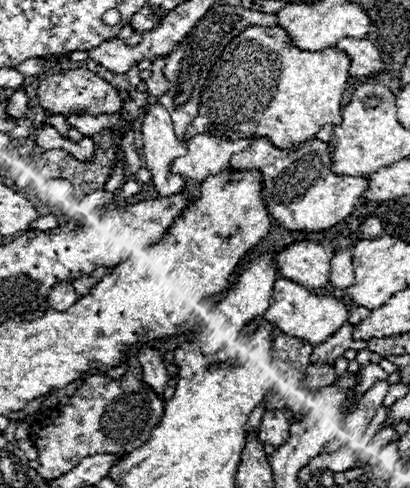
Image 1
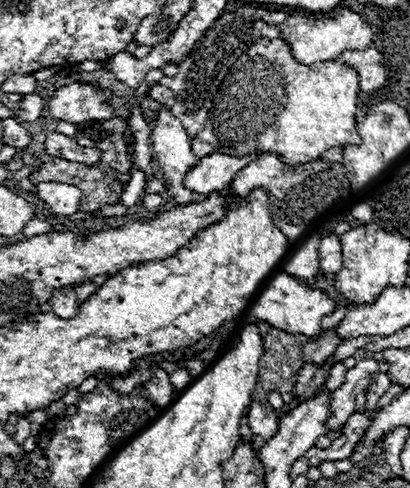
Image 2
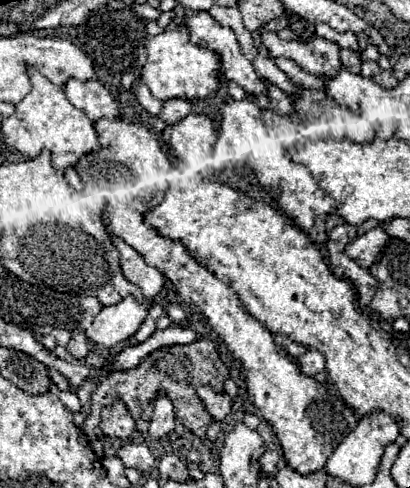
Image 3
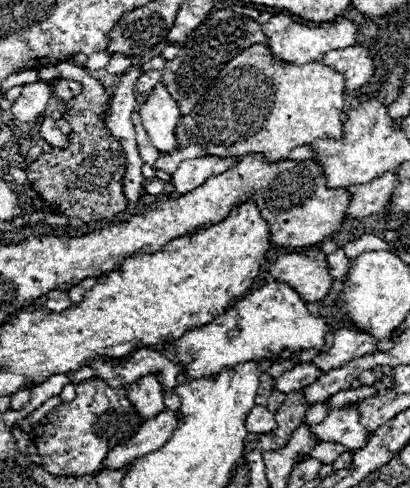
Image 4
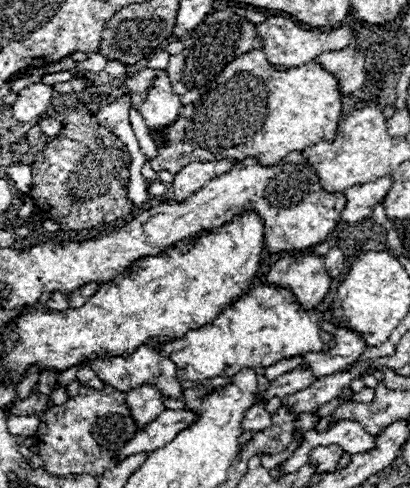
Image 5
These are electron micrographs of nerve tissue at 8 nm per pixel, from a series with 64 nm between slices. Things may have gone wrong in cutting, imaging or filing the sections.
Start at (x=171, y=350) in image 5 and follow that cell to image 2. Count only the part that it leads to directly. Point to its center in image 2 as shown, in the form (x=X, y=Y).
(x=286, y=303)

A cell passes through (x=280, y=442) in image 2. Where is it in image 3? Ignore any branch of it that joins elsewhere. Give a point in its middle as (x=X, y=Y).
(x=352, y=90)

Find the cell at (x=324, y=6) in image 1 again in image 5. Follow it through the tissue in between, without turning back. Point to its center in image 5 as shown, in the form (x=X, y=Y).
(x=286, y=45)

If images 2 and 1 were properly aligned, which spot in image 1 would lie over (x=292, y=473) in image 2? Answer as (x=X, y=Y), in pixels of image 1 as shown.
(x=299, y=479)

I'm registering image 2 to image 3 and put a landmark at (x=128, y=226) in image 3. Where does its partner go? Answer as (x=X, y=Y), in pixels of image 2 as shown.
(x=255, y=179)

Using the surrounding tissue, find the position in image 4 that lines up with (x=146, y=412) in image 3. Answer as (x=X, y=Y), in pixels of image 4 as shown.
(x=67, y=126)

